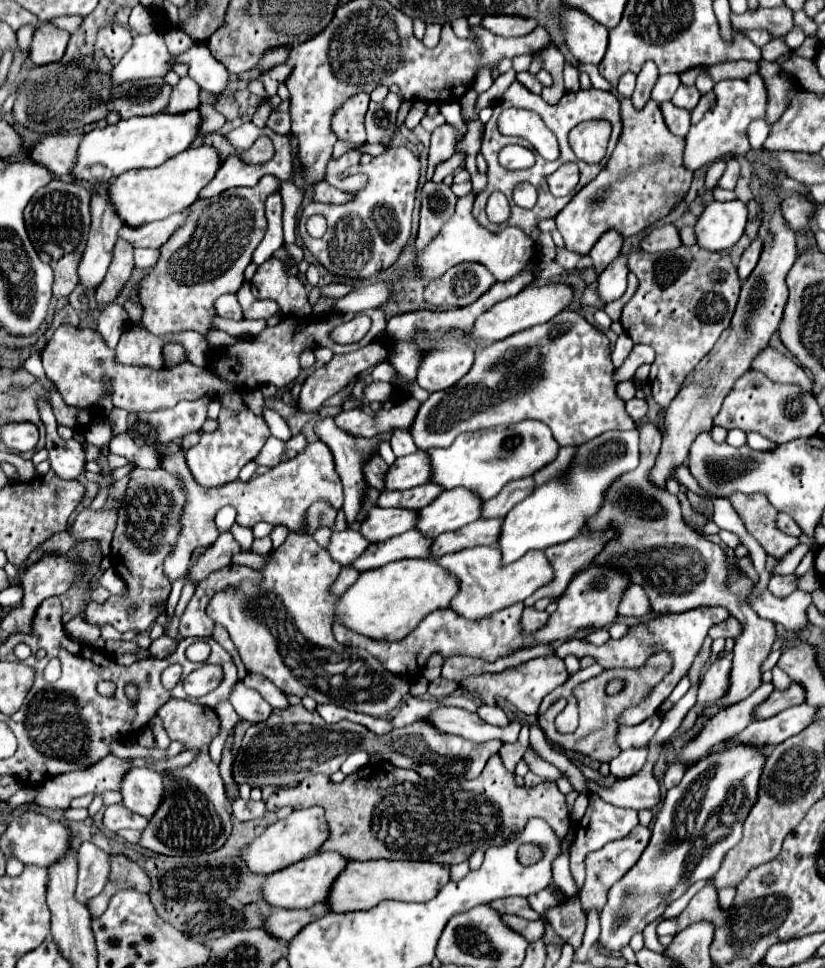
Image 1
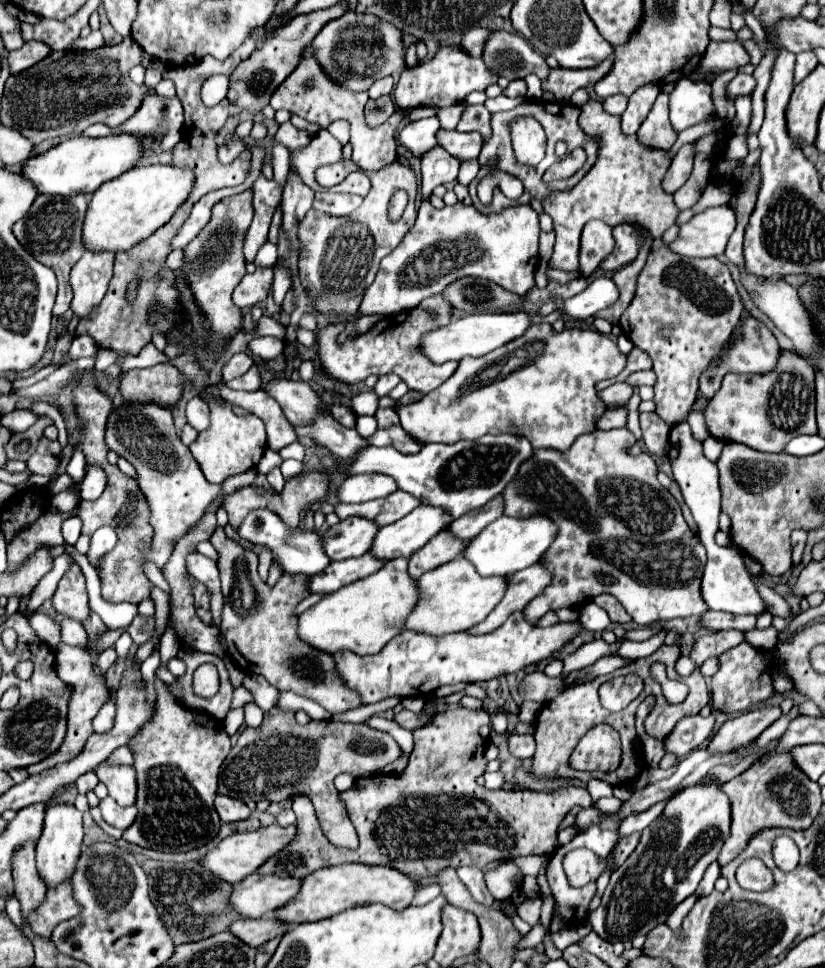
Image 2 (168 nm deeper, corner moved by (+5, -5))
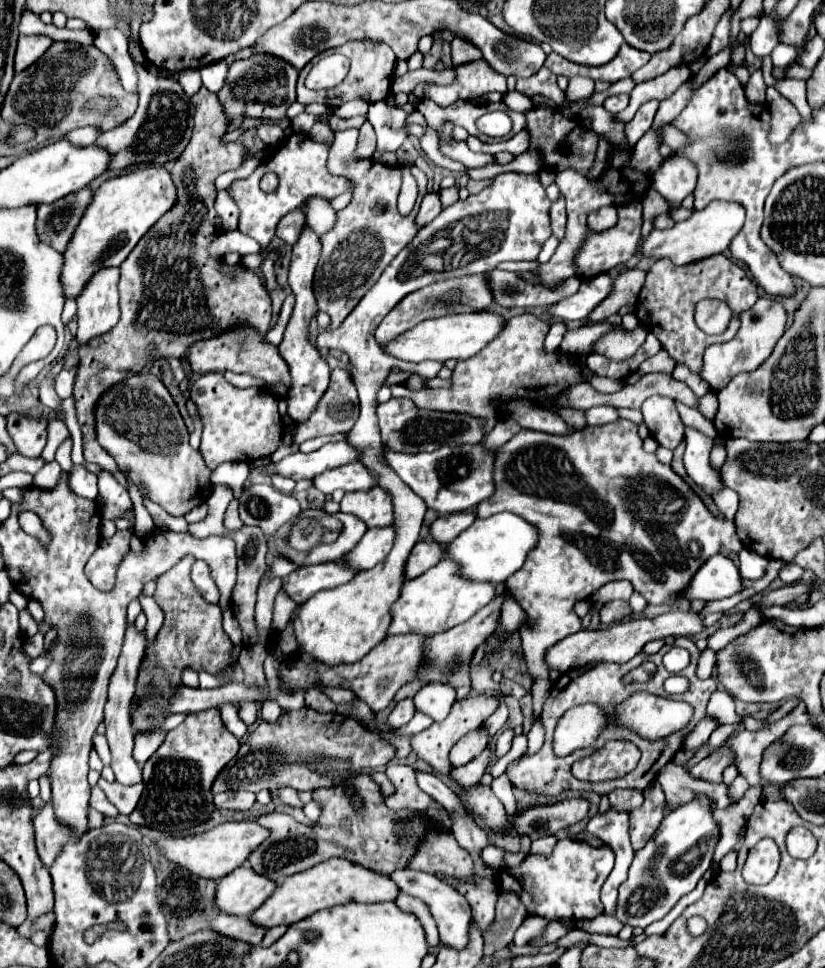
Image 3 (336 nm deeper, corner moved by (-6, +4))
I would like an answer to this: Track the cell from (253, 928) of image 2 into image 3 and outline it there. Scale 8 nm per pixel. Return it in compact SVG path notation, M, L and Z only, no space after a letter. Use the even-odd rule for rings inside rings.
M219 913L211 921L209 929L223 935L223 937L239 939L239 941L249 943L249 945L259 945L263 939L263 933L265 933L263 927L249 923L247 917L235 917L235 915L225 915L225 913Z

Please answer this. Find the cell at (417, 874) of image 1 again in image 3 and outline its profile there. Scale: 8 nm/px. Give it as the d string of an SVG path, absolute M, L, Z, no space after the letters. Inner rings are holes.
M331 859L327 863L319 863L307 871L295 873L287 877L283 883L275 887L271 897L259 907L249 921L257 923L259 927L275 927L275 925L291 925L295 921L301 921L321 909L343 905L347 901L359 901L359 903L381 903L381 901L395 901L399 889L397 885L375 871L369 871L359 865L351 865L345 859Z

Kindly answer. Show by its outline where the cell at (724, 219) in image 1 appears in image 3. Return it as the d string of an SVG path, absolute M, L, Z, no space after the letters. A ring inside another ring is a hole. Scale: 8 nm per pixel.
M711 201L705 209L693 211L689 219L675 223L671 229L653 229L647 239L643 239L639 251L643 257L671 259L673 263L687 265L699 259L707 259L717 253L727 253L731 239L741 231L745 223L745 211L739 203L731 201Z

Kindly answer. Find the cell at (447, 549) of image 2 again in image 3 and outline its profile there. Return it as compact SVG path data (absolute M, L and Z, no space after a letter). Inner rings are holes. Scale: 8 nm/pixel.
M421 539L413 547L411 555L407 557L405 579L415 579L415 577L423 575L427 569L437 565L441 559L443 559L443 545L429 541L429 539Z

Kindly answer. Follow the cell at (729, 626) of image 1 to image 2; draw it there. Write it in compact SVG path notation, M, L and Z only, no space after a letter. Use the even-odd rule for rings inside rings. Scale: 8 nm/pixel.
M770 626L768 630L750 630L750 632L744 632L744 642L748 642L750 646L754 648L760 648L760 650L770 650L776 646L776 628Z

